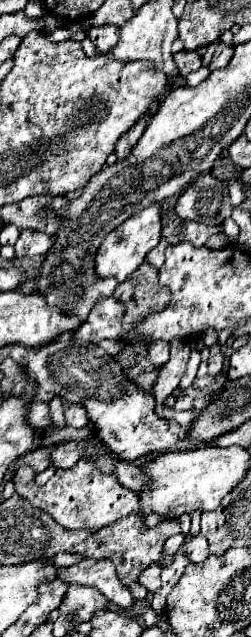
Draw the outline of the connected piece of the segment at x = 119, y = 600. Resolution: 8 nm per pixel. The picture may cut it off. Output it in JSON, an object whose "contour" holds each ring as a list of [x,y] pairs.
{"contour":[[[83,558],[81,562],[69,568],[59,568],[57,578],[75,586],[93,586],[101,590],[109,598],[109,602],[117,604],[119,608],[129,608],[133,604],[129,588],[121,584],[121,580],[115,574],[113,562],[109,562],[107,558]]]}

